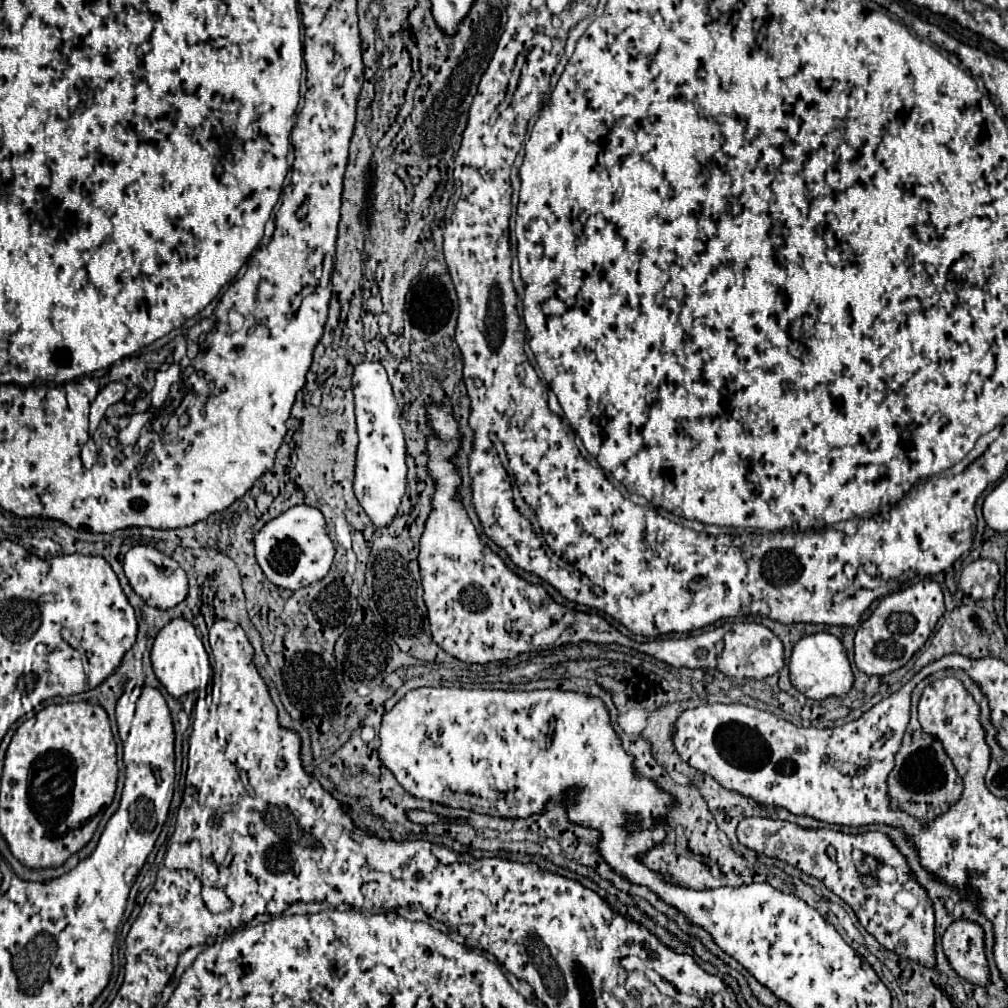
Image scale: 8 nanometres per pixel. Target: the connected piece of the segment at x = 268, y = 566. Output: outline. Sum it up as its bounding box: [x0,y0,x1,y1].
[255,504,333,590]

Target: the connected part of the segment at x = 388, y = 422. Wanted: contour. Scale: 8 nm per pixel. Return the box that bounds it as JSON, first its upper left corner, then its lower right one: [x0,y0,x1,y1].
[353,360,407,528]

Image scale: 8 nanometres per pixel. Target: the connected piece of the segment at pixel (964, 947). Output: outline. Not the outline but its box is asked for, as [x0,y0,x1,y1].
[943,918,991,988]

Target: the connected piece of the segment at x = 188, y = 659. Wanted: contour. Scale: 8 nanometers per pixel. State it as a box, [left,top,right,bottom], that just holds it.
[151,618,211,698]

